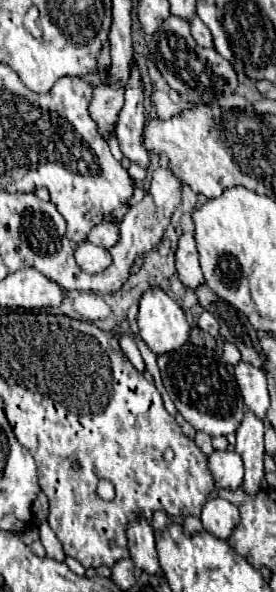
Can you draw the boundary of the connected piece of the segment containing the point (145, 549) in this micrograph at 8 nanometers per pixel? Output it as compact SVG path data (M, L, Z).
M147 521L131 523L127 537L129 537L129 551L131 551L133 563L141 571L149 571L149 575L163 575L159 559L157 559L155 535L153 535L151 523Z

